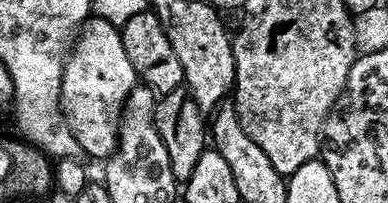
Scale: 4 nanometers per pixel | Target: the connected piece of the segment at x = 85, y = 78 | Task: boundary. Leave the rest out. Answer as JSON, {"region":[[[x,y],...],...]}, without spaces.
{"region":[[[100,18],[86,20],[85,27],[73,43],[73,50],[65,62],[61,87],[63,108],[77,135],[82,153],[94,156],[98,162],[104,162],[112,156],[121,135],[125,101],[138,84],[135,70],[127,58],[127,50],[123,50],[120,27]]]}

